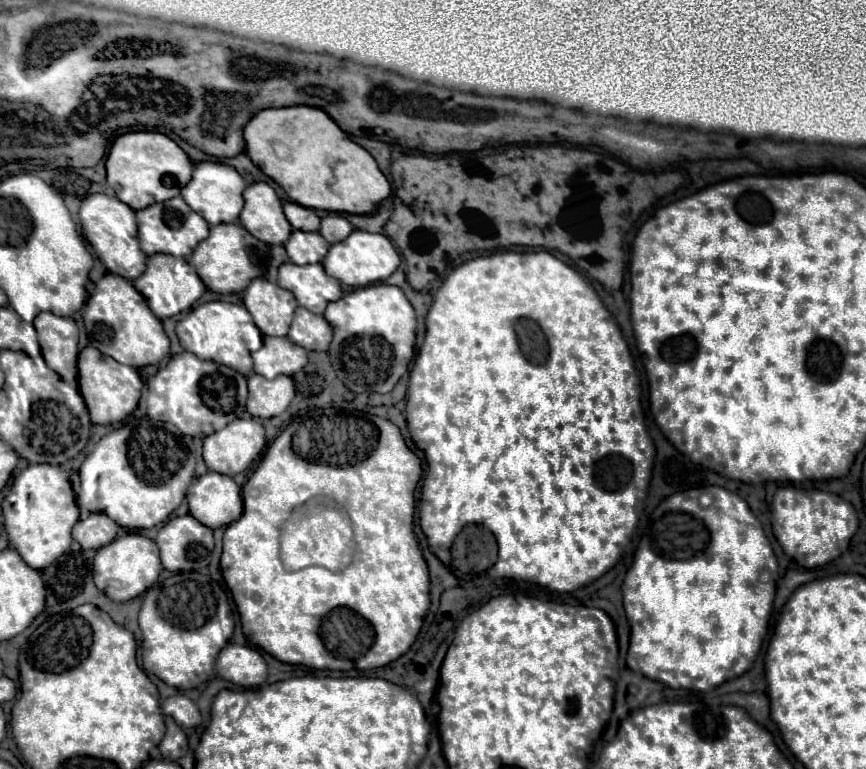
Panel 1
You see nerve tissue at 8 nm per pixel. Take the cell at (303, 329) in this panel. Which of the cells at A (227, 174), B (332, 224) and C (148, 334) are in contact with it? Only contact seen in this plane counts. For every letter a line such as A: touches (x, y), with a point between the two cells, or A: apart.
A: apart
B: apart
C: apart

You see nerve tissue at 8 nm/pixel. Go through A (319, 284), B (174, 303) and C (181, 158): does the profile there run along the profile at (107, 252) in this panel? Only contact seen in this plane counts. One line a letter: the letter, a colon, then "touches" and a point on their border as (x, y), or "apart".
A: apart
B: touches (144, 269)
C: touches (122, 201)

